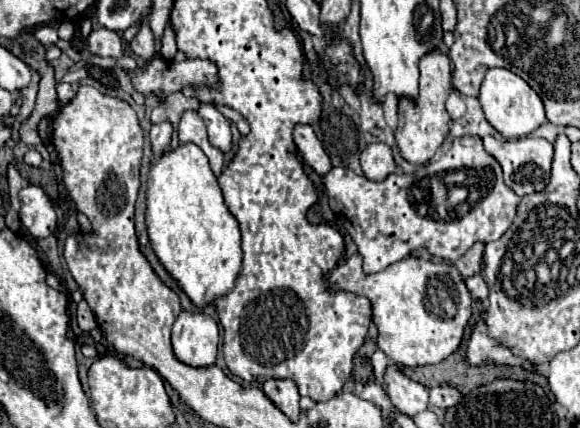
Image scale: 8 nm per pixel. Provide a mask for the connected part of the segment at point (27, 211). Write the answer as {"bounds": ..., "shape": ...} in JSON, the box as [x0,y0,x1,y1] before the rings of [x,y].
{"bounds":[19,186,57,238],"shape":[[[27,186],[19,192],[21,224],[35,238],[47,238],[55,232],[57,216],[51,200],[41,186]]]}

